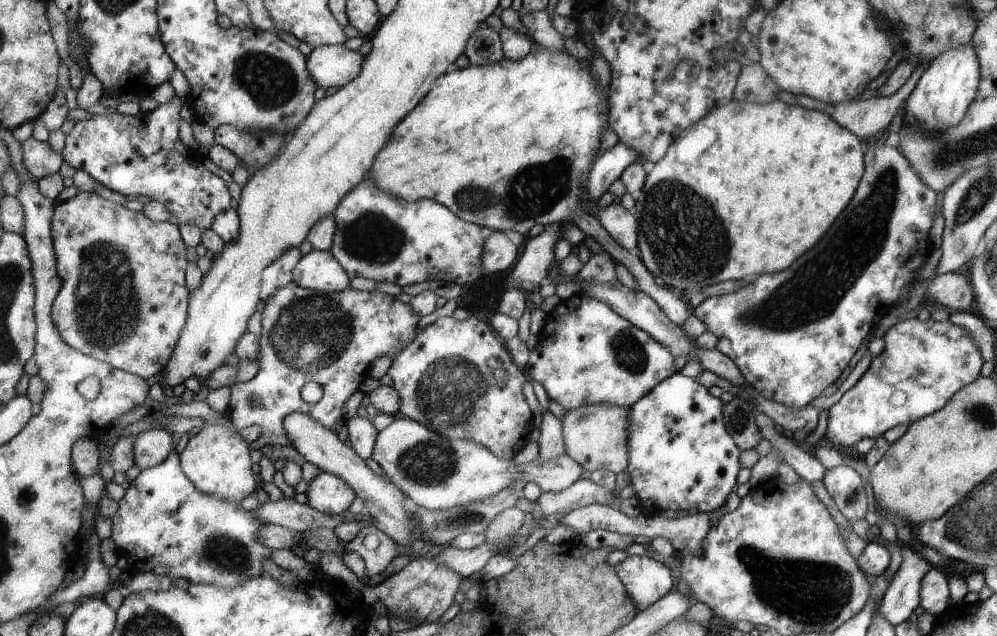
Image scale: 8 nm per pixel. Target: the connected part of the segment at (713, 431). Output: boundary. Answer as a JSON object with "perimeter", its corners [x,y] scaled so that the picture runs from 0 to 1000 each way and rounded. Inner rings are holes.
{"perimeter":[[[682,585],[673,588],[666,599],[658,605],[654,616],[647,619],[638,635],[633,638],[633,689],[632,689],[632,731],[629,734],[633,748],[633,761],[637,770],[637,778],[641,783],[641,799],[646,810],[656,810],[665,816],[682,814],[684,811],[696,807],[711,807],[715,800],[724,799],[728,789],[728,780],[734,774],[734,767],[738,764],[738,748],[742,739],[740,726],[740,714],[742,704],[736,695],[734,684],[729,676],[728,664],[725,662],[725,640],[727,635],[720,624],[712,621],[710,610],[701,602],[699,596],[689,593]]]}

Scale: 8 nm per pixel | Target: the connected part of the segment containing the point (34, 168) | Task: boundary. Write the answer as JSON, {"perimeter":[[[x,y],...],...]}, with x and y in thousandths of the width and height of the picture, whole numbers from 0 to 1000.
{"perimeter":[[[30,215],[22,225],[24,259],[35,277],[36,283],[42,283],[47,277],[56,274],[62,267],[67,248],[60,242],[50,222],[40,223],[38,217]]]}

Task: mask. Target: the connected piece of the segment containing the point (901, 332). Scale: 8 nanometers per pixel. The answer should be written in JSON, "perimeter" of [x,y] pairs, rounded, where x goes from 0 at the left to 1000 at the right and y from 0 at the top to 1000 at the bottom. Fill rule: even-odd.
{"perimeter":[[[907,502],[894,513],[886,531],[886,552],[876,558],[871,582],[831,643],[828,689],[837,701],[855,703],[869,689],[885,689],[896,670],[939,649],[983,588],[981,539],[968,516],[952,503]]]}

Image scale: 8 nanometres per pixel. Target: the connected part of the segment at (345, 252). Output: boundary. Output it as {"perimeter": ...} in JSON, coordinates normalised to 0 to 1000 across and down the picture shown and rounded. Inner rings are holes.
{"perimeter":[[[367,277],[338,324],[335,333],[338,360],[331,396],[351,431],[351,437],[364,434],[379,445],[400,447],[402,451],[418,443],[457,443],[473,447],[488,434],[483,421],[487,376],[482,355],[459,343],[447,324],[434,314],[408,316],[382,300],[371,277]]]}

